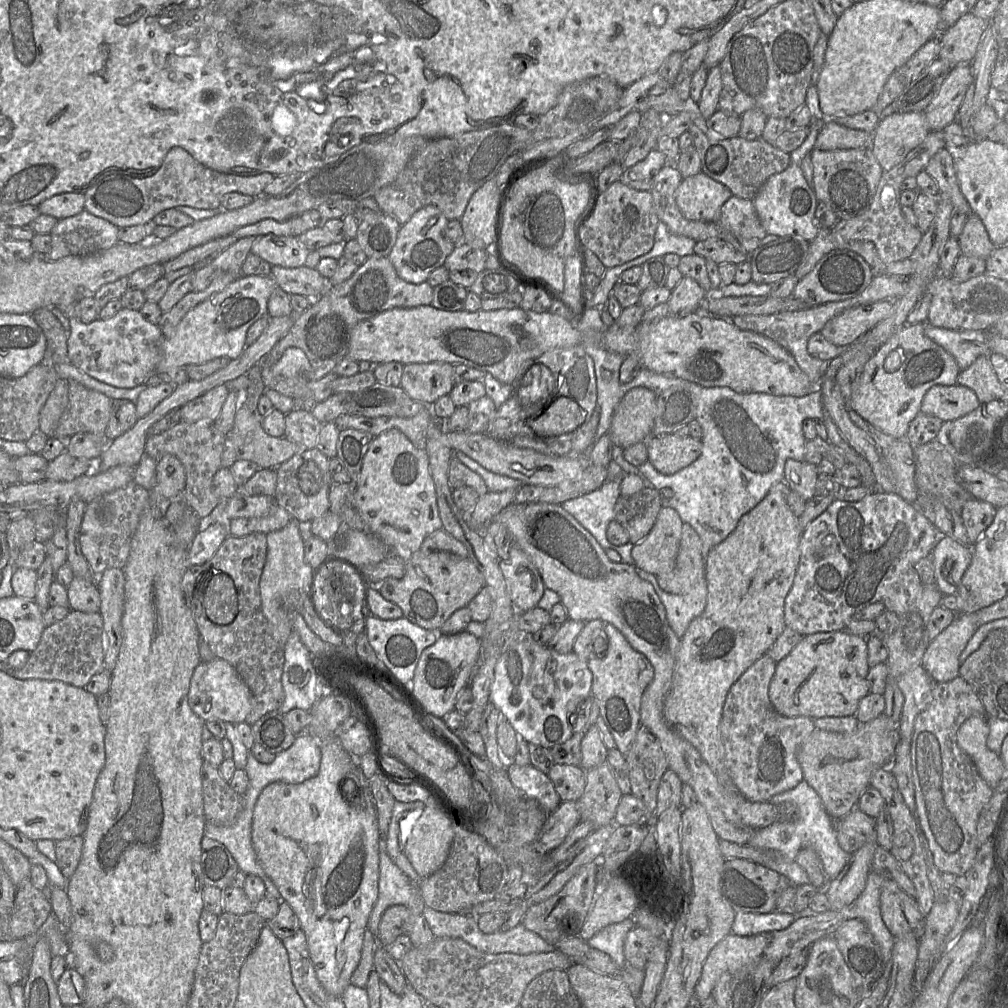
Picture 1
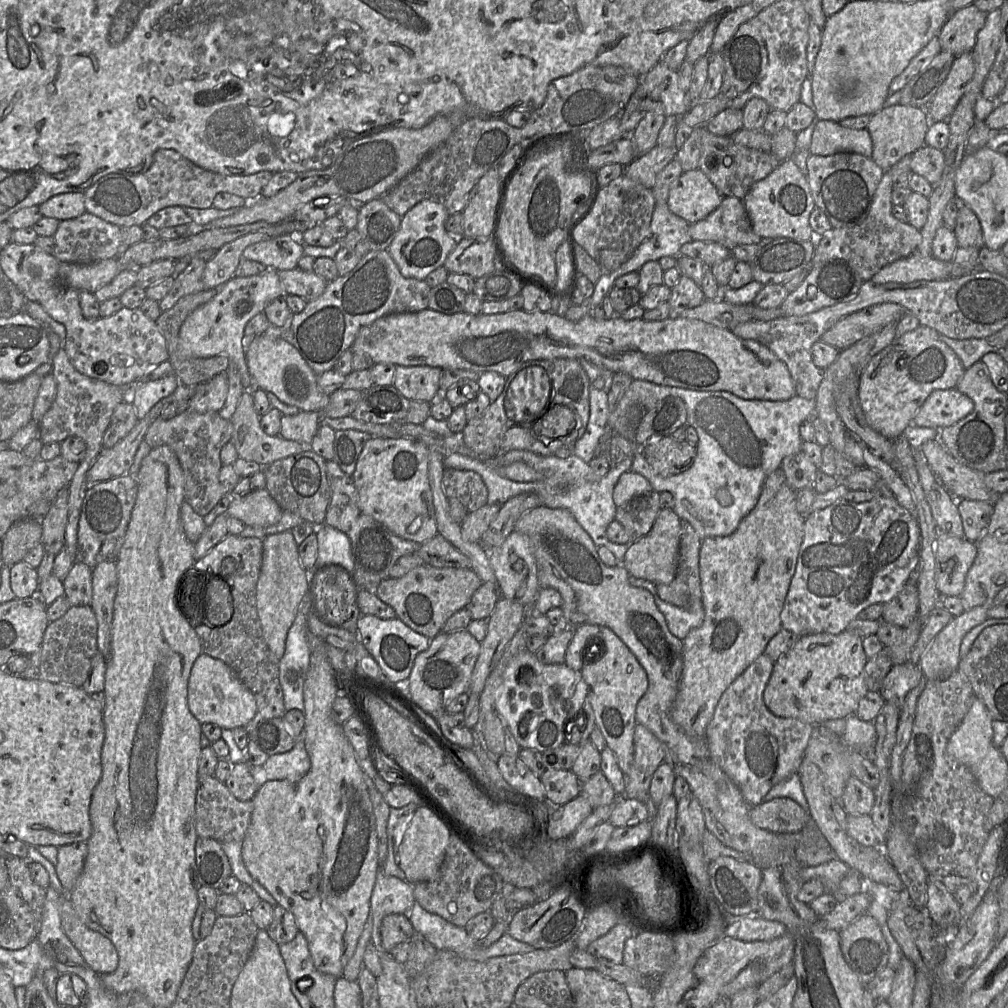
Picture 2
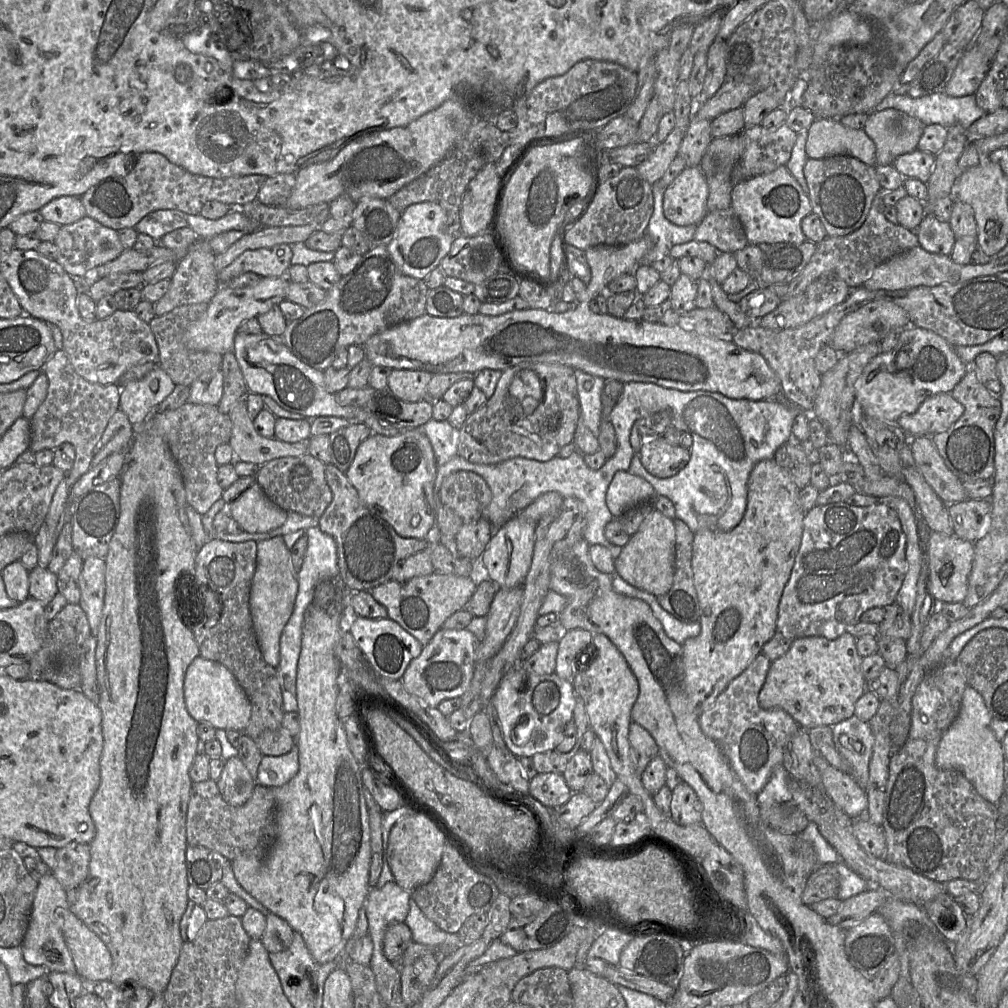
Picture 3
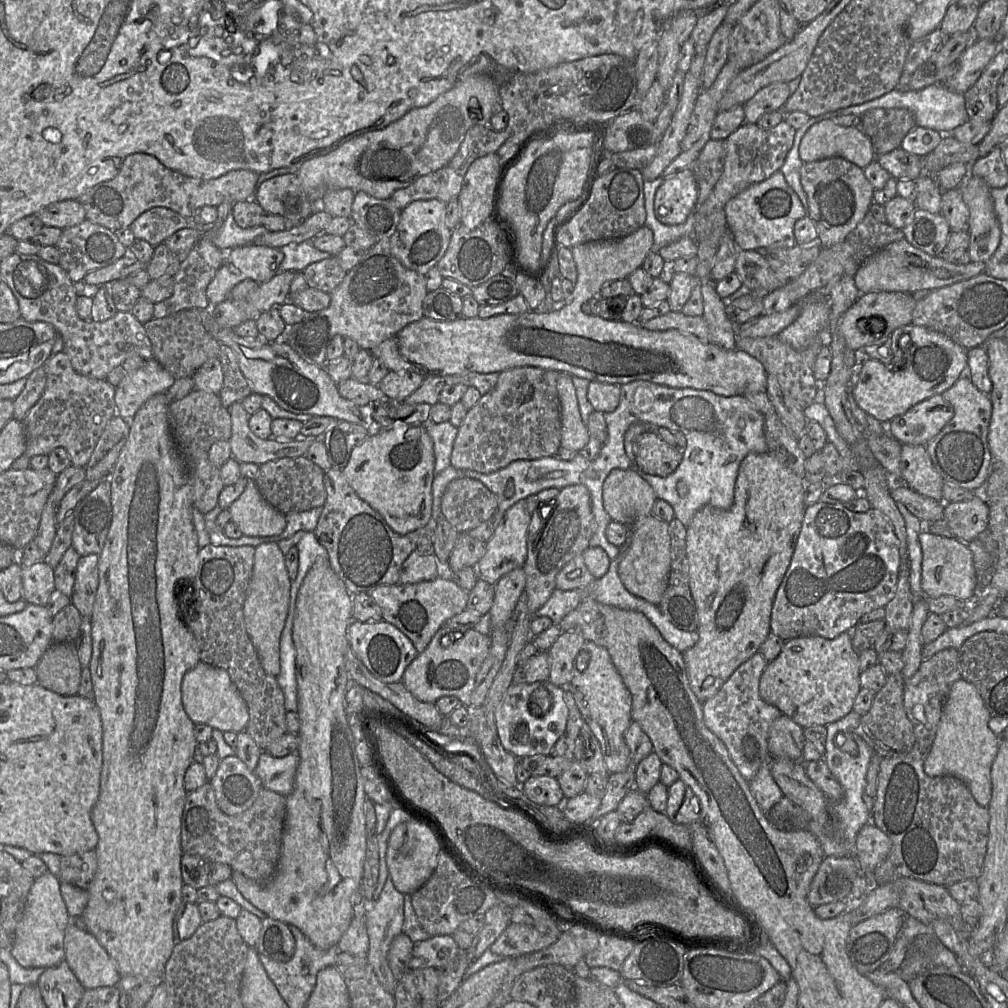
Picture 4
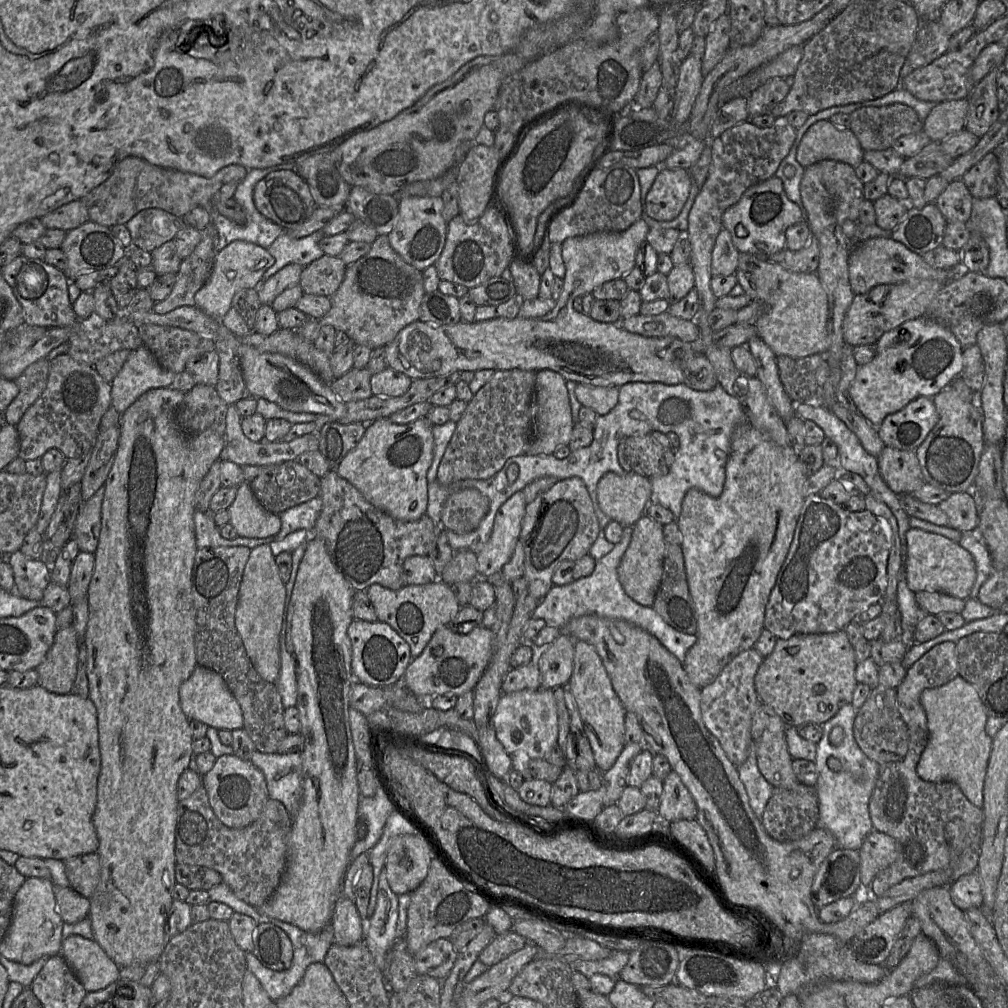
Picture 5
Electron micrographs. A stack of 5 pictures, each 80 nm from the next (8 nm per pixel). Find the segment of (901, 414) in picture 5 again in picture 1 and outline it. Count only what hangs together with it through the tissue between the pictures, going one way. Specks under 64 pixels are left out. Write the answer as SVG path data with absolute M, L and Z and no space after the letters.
M958 384L952 386L937 385L924 396L920 412L945 422L962 418L979 406L979 400L973 390Z

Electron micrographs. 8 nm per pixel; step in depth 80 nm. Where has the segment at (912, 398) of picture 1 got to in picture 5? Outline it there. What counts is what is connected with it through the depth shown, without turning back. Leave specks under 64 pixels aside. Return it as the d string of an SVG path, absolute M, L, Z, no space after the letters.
M924 316L904 322L885 332L876 342L876 355L858 371L849 388L849 394L858 412L874 427L879 427L884 418L903 409L918 397L933 397L948 387L957 378L963 378L963 348L956 337L943 325Z

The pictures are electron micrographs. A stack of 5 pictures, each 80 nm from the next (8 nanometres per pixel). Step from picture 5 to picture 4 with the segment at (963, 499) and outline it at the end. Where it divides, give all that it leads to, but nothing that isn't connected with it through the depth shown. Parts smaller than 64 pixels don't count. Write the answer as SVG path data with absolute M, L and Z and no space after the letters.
M981 492L969 500L944 503L944 521L955 538L969 543L988 530L989 507Z

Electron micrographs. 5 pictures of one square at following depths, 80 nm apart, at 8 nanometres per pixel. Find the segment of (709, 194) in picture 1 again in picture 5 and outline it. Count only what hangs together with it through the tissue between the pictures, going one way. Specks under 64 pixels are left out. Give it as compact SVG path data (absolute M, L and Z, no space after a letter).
M661 168L645 197L644 212L656 221L671 221L679 215L690 189L688 169Z

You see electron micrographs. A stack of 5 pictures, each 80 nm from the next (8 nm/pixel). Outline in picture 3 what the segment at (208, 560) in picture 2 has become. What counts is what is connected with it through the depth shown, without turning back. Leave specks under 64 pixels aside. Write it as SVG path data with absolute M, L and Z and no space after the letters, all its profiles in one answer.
M211 538L203 547L198 549L193 563L194 583L192 589L196 595L196 614L188 615L188 607L184 613L183 623L192 631L199 648L199 656L218 662L227 667L234 675L240 687L245 692L251 704L251 717L244 734L256 739L265 730L275 730L282 727L285 711L283 696L277 678L277 669L268 665L261 654L253 629L250 613L249 598L252 579L256 570L257 542L228 542Z

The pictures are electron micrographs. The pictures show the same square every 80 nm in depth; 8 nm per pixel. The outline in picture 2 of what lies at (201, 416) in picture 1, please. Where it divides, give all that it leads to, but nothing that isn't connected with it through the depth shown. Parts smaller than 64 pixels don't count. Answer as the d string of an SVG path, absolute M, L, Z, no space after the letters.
M221 372L195 387L188 410L196 413L219 412L225 403L227 392L226 373Z

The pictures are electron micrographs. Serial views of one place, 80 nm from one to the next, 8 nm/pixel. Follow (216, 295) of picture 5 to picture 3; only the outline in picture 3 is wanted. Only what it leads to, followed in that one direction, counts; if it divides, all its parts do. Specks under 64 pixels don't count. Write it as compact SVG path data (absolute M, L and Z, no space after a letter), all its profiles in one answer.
M289 244L244 251L230 265L217 274L219 288L246 272L264 277L283 277L291 266L292 249Z

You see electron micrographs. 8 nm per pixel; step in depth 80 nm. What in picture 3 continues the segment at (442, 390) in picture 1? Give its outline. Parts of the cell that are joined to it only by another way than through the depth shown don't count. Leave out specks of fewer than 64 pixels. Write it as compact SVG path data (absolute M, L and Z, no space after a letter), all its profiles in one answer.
M393 369L387 387L405 402L418 402L427 398L427 386L433 375L427 371Z

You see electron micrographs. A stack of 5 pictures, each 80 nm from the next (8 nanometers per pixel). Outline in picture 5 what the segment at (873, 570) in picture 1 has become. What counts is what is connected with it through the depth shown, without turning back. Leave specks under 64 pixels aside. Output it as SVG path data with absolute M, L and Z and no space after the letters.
M819 494L805 497L804 503L796 524L793 540L787 556L779 570L775 585L769 596L765 610L764 628L770 631L777 639L788 639L796 634L833 633L844 628L852 621L856 622L856 616L874 603L881 603L887 588L887 562L891 547L892 533L887 522L875 516L868 510L861 512L849 512L840 504L826 500Z

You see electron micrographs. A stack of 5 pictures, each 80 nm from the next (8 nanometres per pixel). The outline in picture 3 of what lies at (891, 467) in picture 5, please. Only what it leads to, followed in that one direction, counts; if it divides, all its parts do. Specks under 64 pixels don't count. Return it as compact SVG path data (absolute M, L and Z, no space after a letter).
M930 436L911 438L909 447L917 469L946 505L967 499L963 483L945 465Z

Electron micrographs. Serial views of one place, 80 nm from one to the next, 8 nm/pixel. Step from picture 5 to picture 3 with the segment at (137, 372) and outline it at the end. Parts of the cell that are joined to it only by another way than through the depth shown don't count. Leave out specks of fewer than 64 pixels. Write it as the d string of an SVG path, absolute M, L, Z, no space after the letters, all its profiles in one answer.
M156 366L142 379L127 382L120 390L119 409L135 427L148 421L154 409L175 388L170 376Z

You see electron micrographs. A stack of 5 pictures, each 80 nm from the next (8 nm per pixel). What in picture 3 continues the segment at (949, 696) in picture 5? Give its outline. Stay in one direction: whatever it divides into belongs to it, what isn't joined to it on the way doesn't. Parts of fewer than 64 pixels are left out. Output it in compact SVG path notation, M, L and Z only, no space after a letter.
M967 685L959 714L939 742L935 764L942 770L961 772L983 799L997 804L1005 789L1005 757L1001 742L996 739L990 727L991 720L992 716L983 697Z

